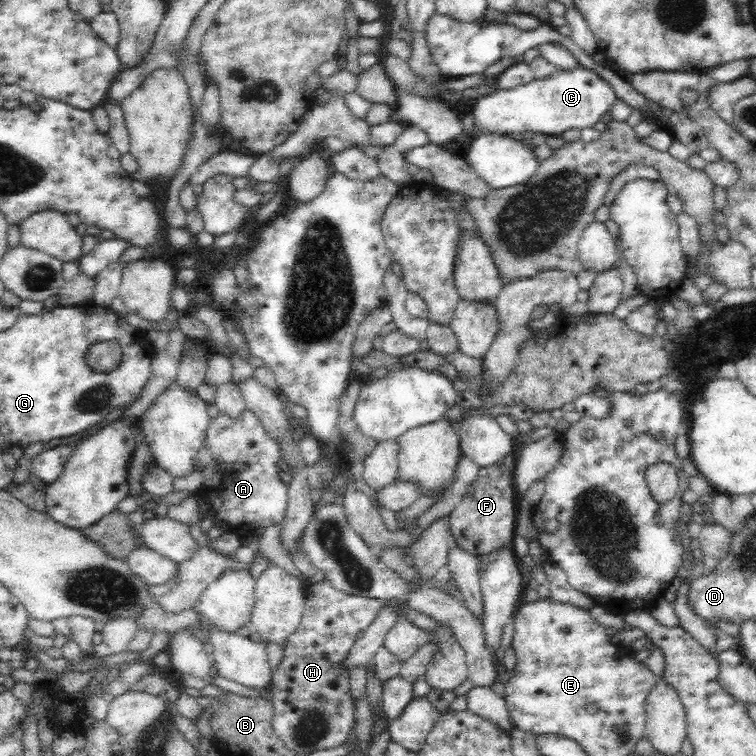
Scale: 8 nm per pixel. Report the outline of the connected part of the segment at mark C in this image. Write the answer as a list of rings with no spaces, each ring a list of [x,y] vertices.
[[[588,68],[560,70],[545,79],[534,79],[514,88],[496,89],[488,96],[480,96],[468,117],[477,134],[522,134],[541,132],[561,135],[568,129],[592,127],[611,111],[617,100],[614,89],[606,79]]]

